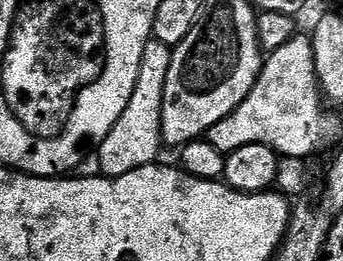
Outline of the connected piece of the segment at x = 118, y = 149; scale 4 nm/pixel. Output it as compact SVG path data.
M151 38L143 49L143 62L139 65L139 81L135 81L135 90L127 109L119 113L119 121L111 125L111 133L95 148L97 167L106 179L118 179L131 169L143 169L158 162L157 154L163 151L163 93L167 89L167 72L171 70L173 48L163 45L163 41Z

